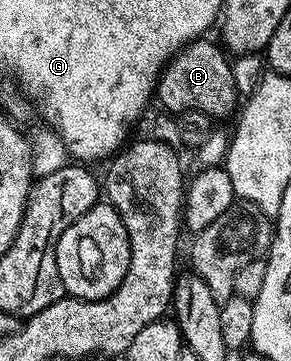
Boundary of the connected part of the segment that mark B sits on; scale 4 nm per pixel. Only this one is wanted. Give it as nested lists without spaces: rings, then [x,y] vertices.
[[[194,41],[184,49],[177,52],[172,59],[165,65],[165,70],[161,76],[157,78],[157,86],[155,88],[155,99],[162,103],[169,111],[189,111],[194,107],[195,112],[202,116],[207,115],[229,115],[238,110],[239,92],[235,82],[235,71],[229,68],[229,63],[223,56],[217,55],[217,51],[211,44],[206,41]]]

